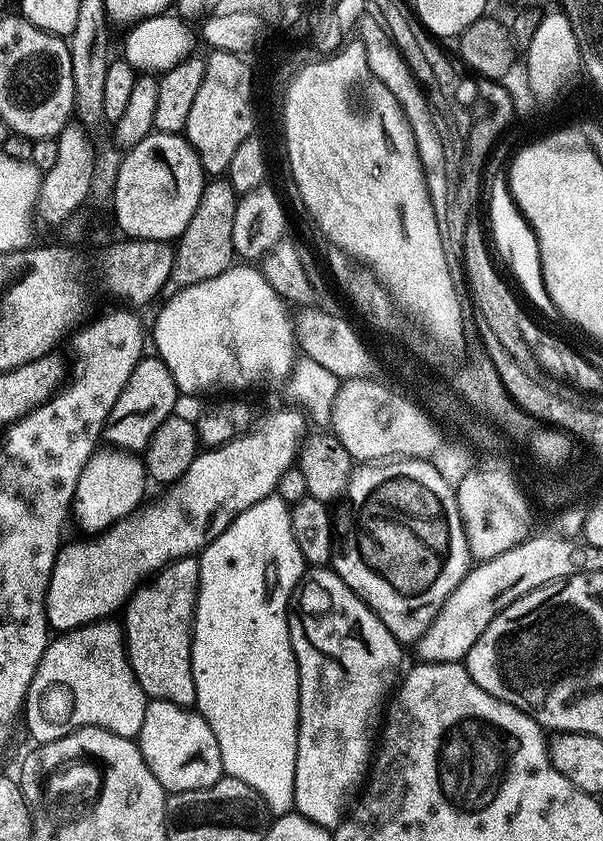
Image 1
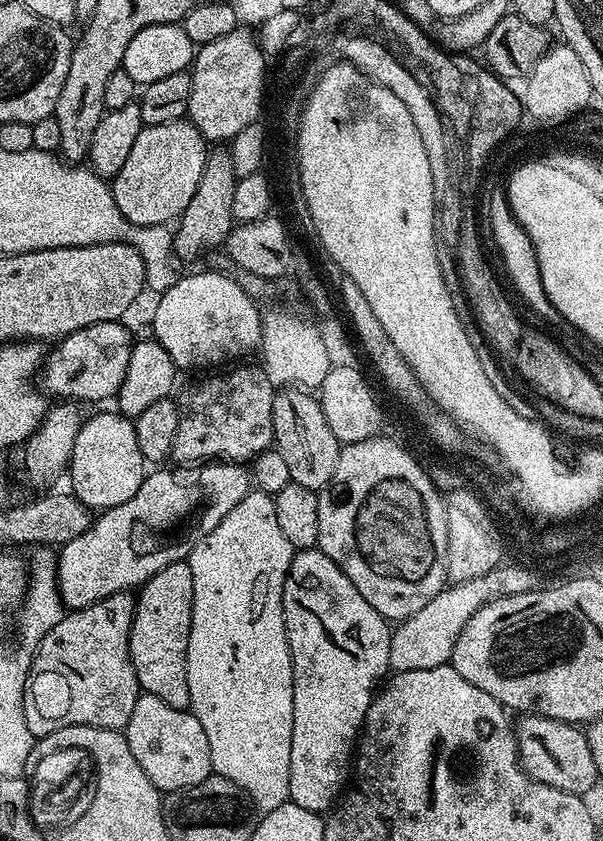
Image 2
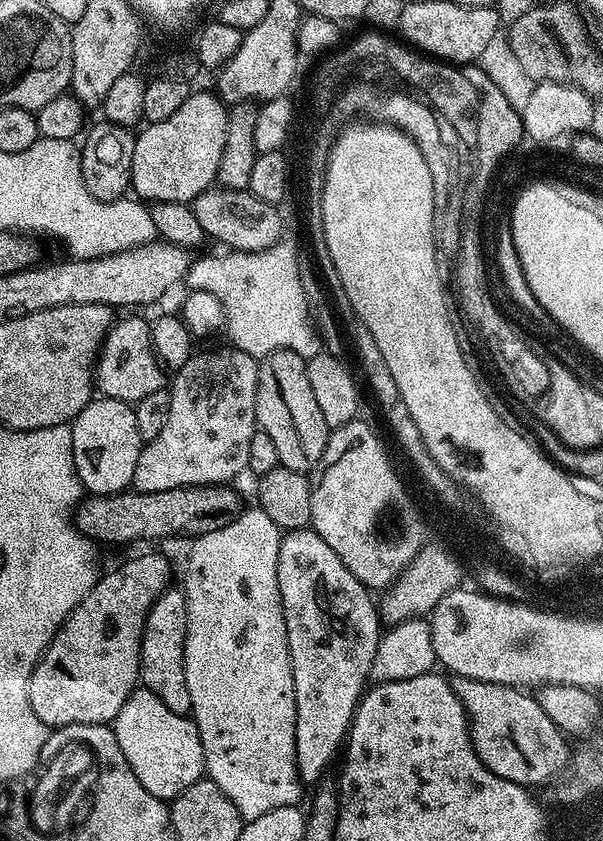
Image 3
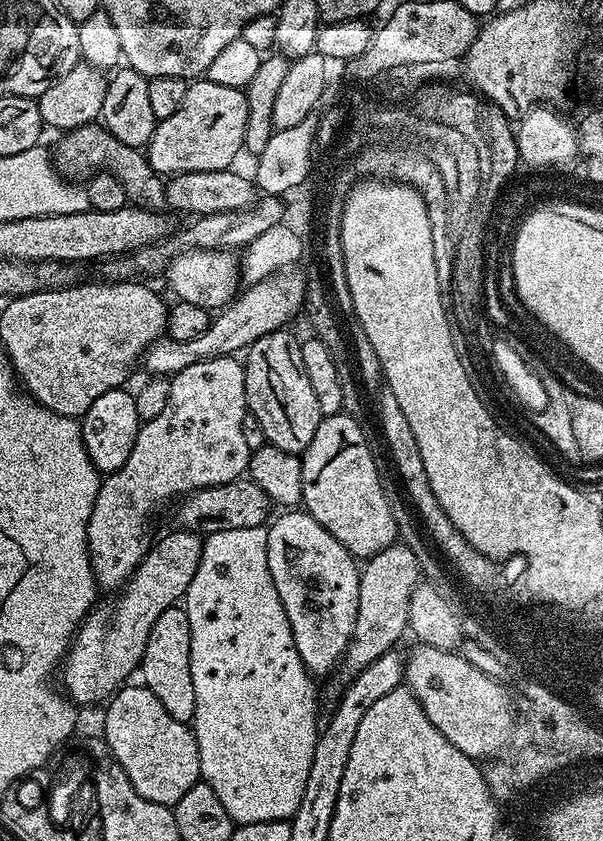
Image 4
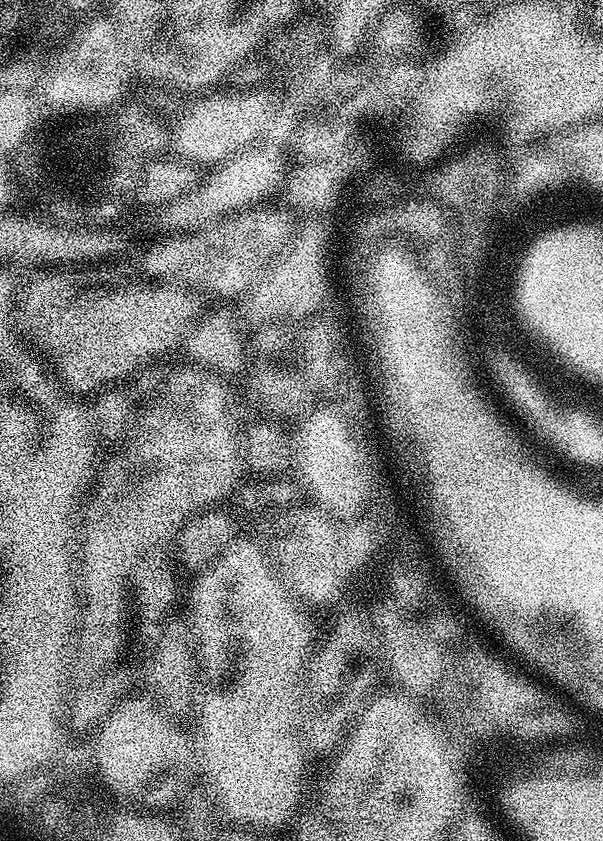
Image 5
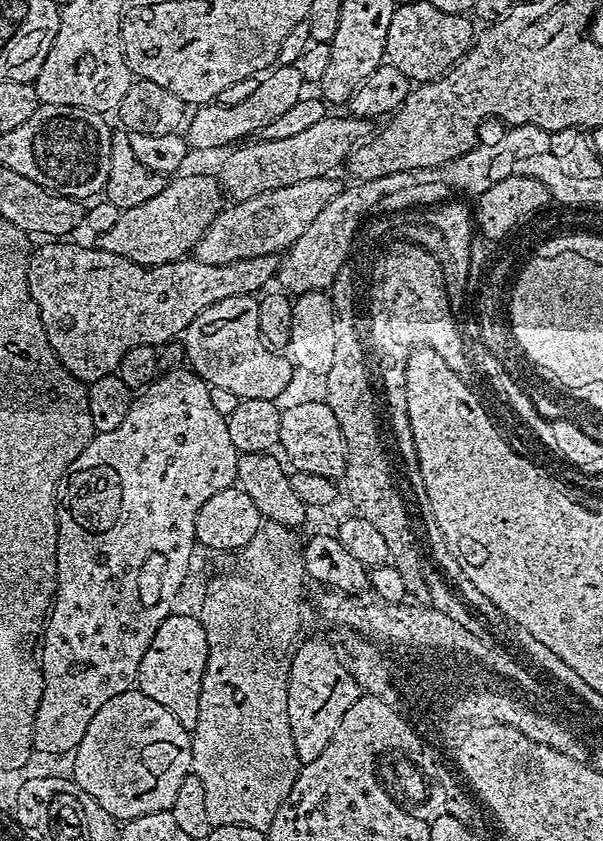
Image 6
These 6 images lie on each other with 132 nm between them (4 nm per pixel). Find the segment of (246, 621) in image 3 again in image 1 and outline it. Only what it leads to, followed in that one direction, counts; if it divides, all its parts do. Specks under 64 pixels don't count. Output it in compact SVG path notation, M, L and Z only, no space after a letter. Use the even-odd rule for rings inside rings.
M278 494L262 498L250 510L242 510L199 553L198 559L200 588L196 591L196 616L192 619L195 711L214 730L214 738L218 738L225 773L258 790L273 817L289 815L296 803L294 770L298 754L300 675L290 642L288 610L297 584L306 575L302 550L294 542L290 505Z

